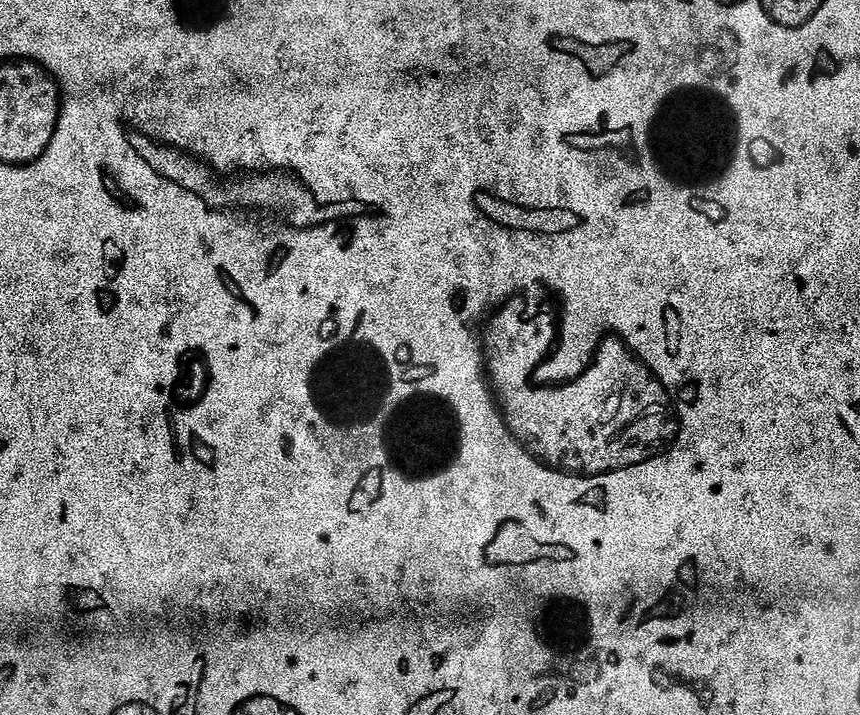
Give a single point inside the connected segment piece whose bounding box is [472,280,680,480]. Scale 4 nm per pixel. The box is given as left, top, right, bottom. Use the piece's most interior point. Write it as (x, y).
(613, 414)

